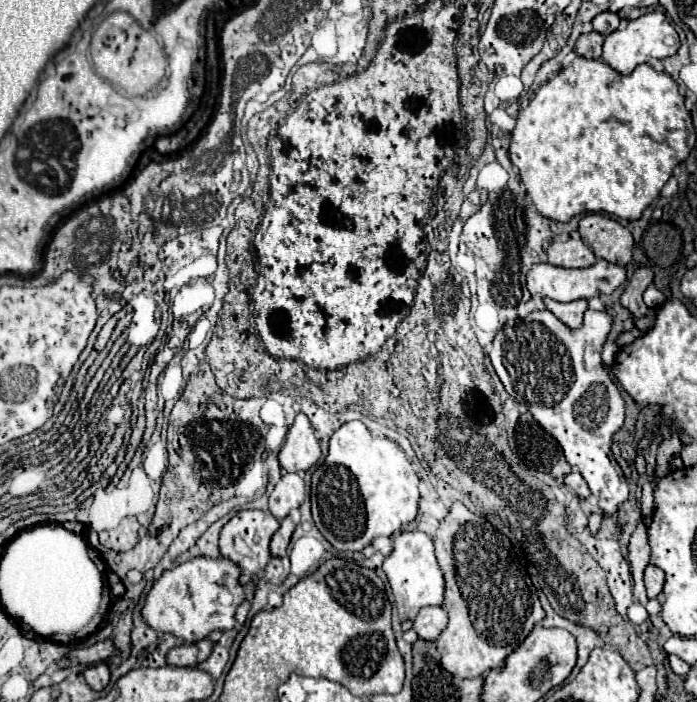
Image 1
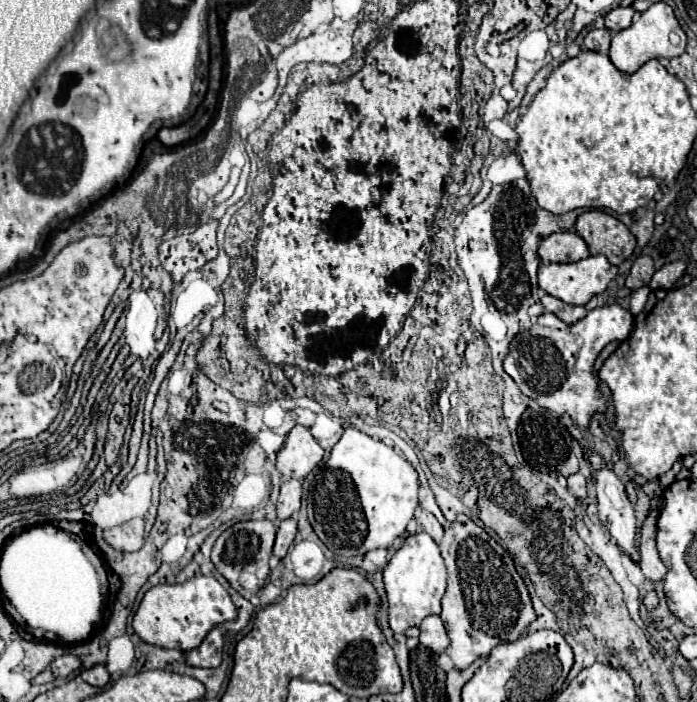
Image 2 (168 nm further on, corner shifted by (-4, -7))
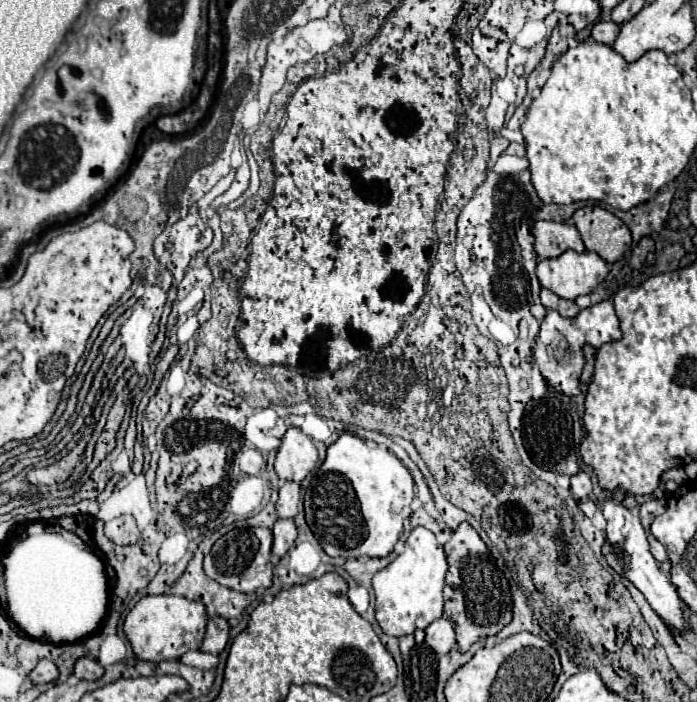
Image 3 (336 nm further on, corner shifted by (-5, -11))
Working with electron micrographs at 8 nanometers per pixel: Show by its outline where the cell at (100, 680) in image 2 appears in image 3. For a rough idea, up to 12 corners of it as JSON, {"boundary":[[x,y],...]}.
{"boundary":[[80,657],[74,665],[78,679],[94,681],[104,673],[98,661]]}

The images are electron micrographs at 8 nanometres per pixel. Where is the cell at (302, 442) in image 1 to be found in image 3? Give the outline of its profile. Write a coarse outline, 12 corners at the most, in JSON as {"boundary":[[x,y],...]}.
{"boundary":[[290,427],[274,469],[282,481],[300,483],[316,465],[308,435]]}

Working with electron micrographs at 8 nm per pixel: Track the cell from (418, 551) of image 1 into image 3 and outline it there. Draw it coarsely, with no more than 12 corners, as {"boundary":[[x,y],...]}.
{"boundary":[[414,527],[372,579],[376,621],[408,635],[442,617],[446,553]]}

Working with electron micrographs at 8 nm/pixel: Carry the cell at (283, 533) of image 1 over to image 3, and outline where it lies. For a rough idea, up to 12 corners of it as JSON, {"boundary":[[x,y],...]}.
{"boundary":[[292,519],[272,527],[272,553],[282,557],[296,541]]}

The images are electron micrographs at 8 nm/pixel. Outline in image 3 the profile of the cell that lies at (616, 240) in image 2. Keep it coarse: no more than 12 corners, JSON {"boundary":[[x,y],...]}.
{"boundary":[[600,205],[572,215],[586,251],[616,263],[630,229]]}

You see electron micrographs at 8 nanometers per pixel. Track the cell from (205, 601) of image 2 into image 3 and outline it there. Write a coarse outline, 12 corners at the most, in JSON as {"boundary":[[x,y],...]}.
{"boundary":[[146,595],[124,619],[140,661],[200,649],[202,603]]}

